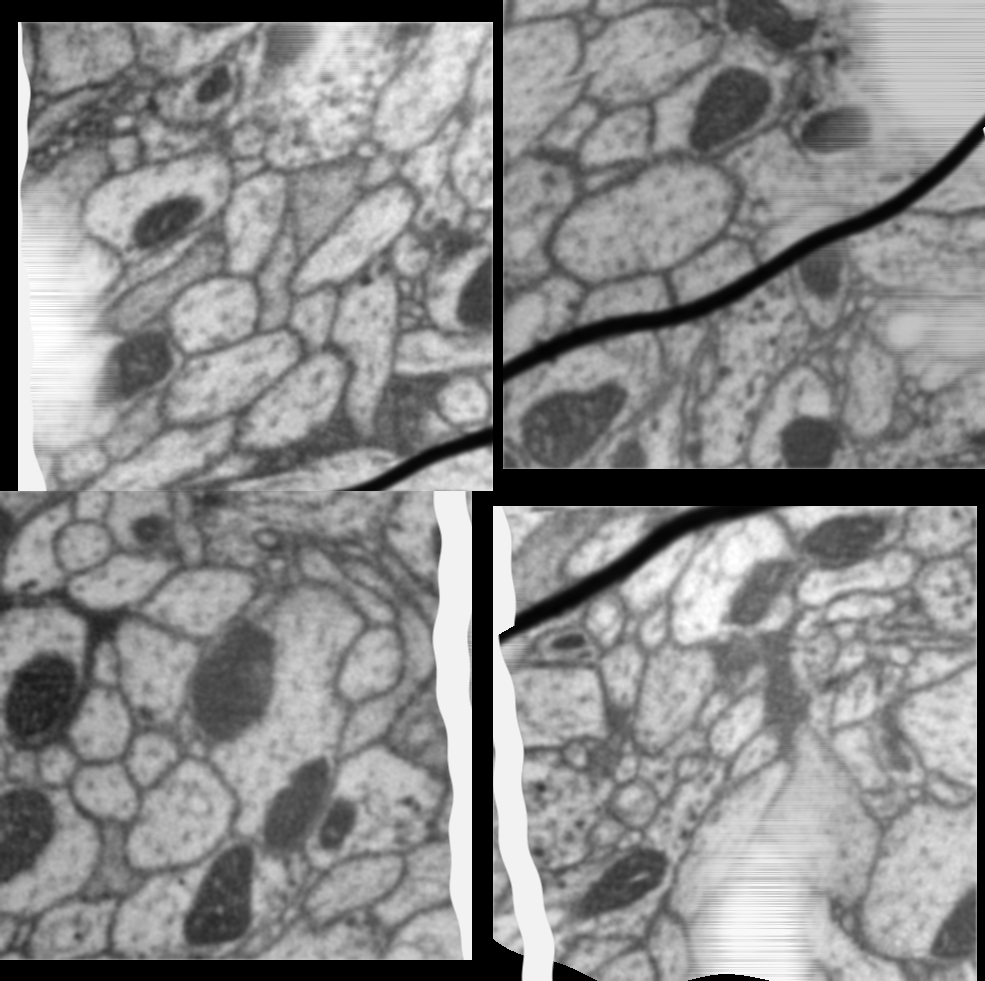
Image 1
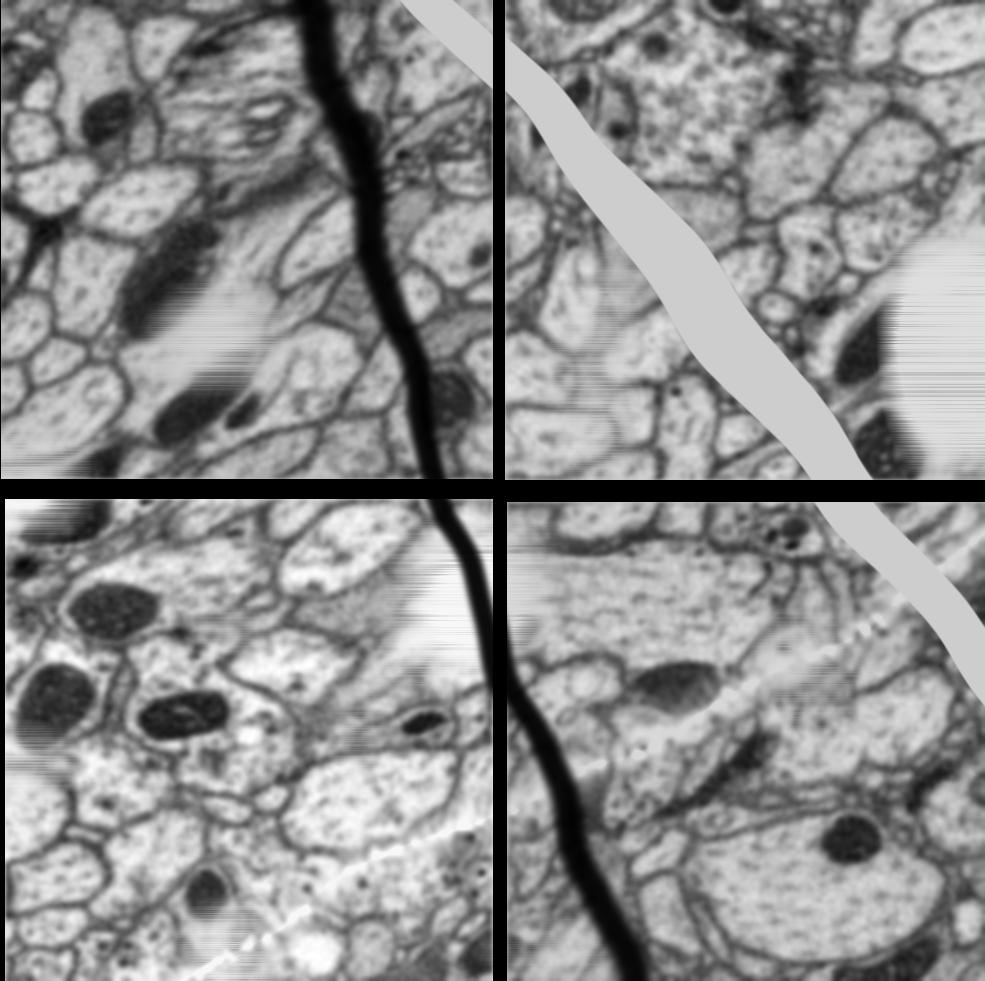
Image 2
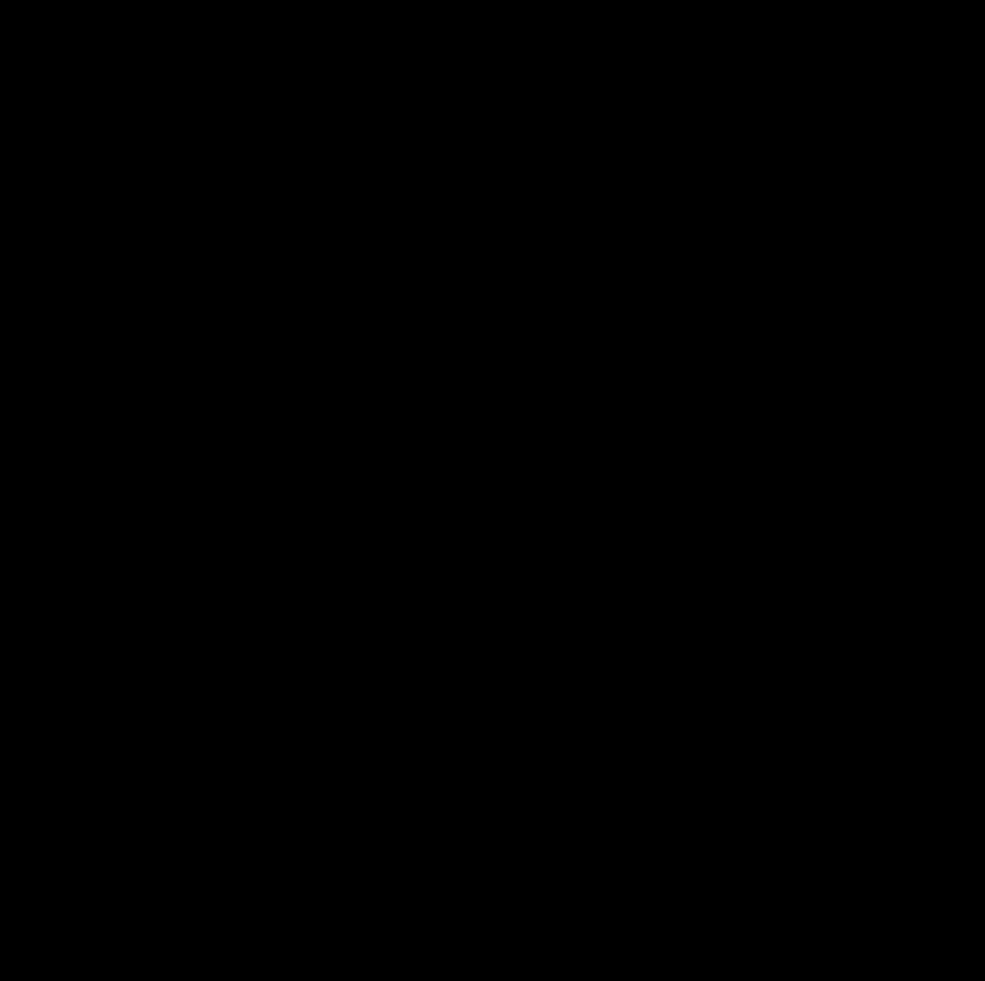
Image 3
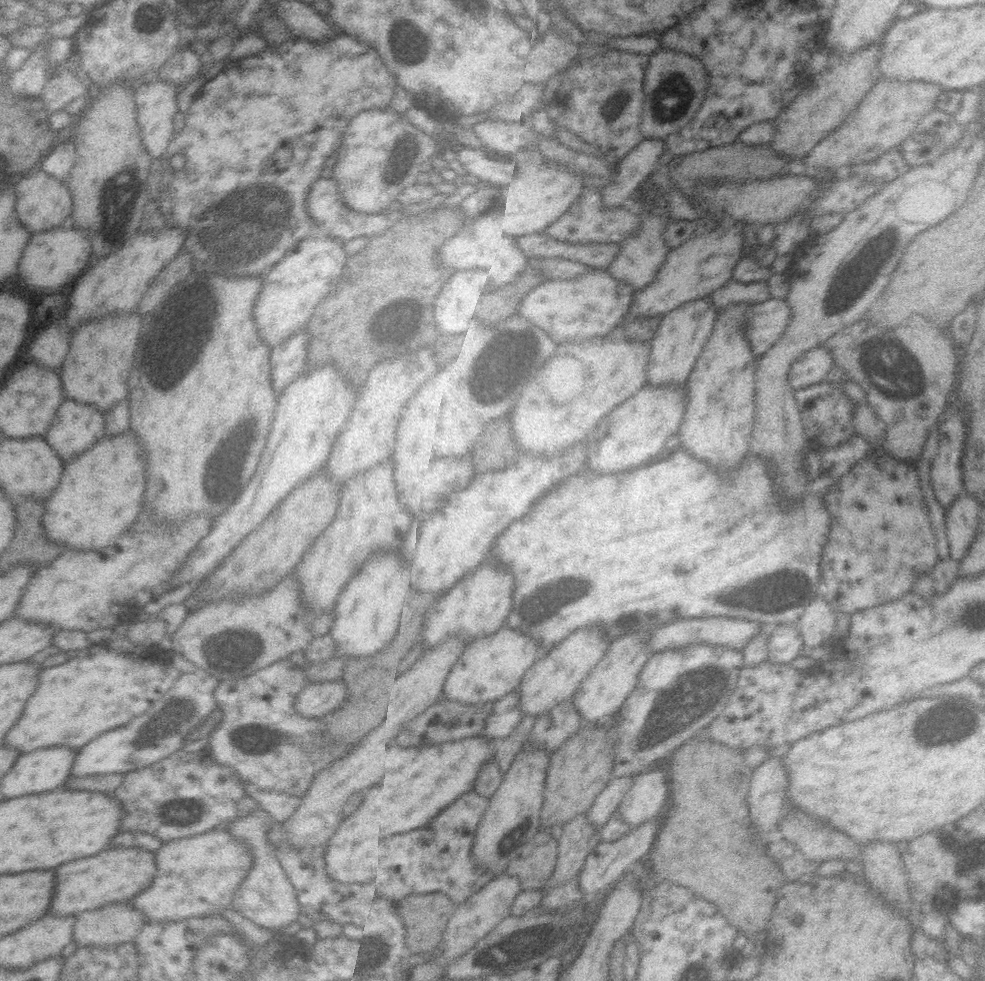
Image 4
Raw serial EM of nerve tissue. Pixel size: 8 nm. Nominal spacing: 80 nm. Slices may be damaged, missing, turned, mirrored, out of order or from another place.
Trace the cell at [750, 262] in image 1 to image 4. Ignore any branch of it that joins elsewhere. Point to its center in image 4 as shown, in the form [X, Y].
[118, 874]

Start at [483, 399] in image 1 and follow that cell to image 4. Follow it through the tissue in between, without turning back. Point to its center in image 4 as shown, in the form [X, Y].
[812, 367]

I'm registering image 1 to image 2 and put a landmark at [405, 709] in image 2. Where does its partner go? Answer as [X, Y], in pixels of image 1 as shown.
[539, 633]

